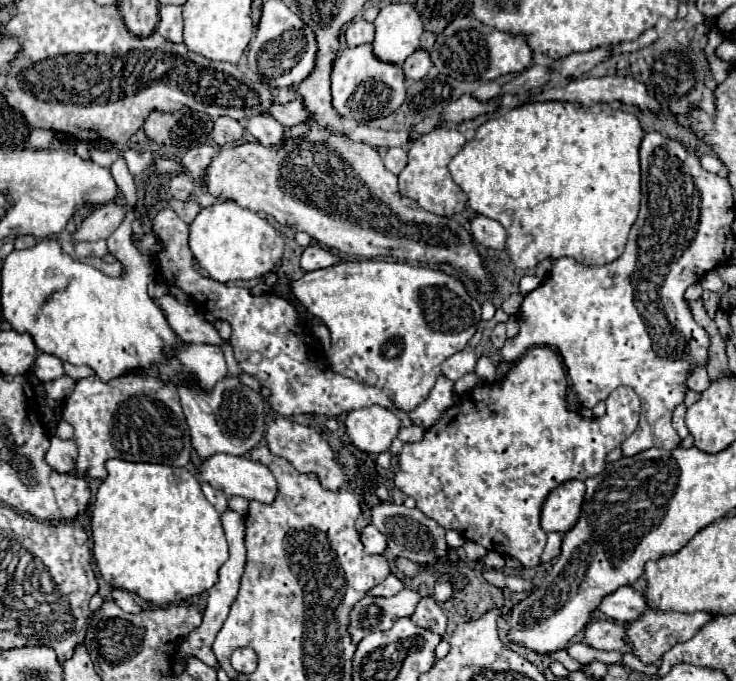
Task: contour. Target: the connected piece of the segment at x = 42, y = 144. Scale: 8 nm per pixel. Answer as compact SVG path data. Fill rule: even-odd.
M32 129L28 141L30 141L30 145L32 145L34 149L46 149L46 147L50 147L50 145L56 141L56 137L54 137L54 133L50 133L50 131Z

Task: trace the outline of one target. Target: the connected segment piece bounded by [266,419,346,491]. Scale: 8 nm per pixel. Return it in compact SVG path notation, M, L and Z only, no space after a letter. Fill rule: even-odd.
M276 419L276 421L270 421L266 427L266 441L268 441L268 447L274 455L288 459L300 473L316 473L320 477L320 483L326 489L336 491L342 487L346 475L342 473L340 465L334 461L334 453L328 447L328 443L312 427L294 423L290 419Z

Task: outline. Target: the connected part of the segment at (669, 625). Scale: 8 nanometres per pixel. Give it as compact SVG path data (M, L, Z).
M646 611L638 621L628 623L626 637L634 645L636 657L640 657L644 663L654 663L676 643L692 639L710 619L714 619L714 615L706 615L706 611L698 611L694 615L686 615L680 611Z

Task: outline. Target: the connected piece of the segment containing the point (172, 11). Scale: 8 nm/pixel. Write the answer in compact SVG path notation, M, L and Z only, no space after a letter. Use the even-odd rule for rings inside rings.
M160 5L156 33L170 39L172 43L182 43L182 27L182 5Z

